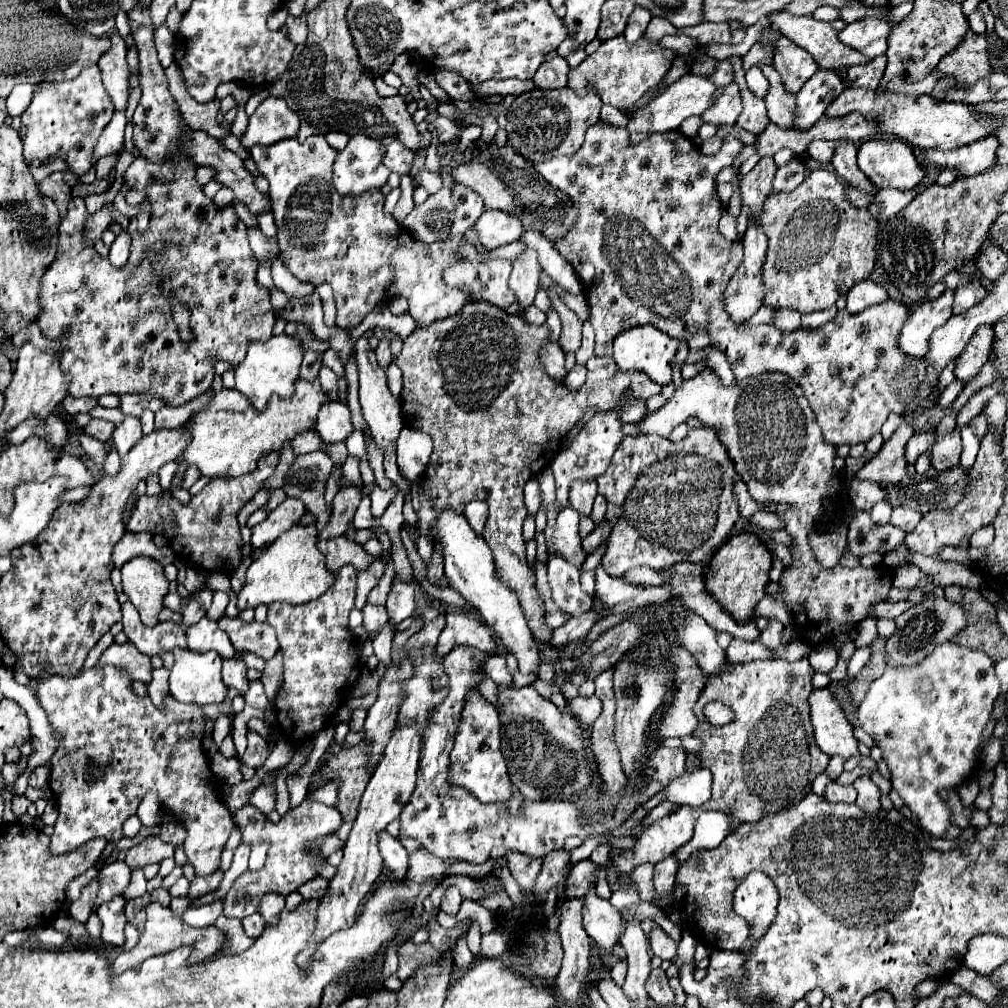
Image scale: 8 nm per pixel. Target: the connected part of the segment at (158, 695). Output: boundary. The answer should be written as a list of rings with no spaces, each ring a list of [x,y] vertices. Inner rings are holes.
[[[154,669],[152,671],[152,683],[148,685],[148,695],[152,699],[154,705],[162,705],[162,701],[166,699],[166,695],[170,695],[168,691],[168,669]]]

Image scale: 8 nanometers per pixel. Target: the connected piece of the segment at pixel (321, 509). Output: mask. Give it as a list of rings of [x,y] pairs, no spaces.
[[[320,451],[298,455],[284,483],[288,497],[298,497],[304,501],[306,509],[316,517],[316,527],[320,531],[326,527],[332,513],[332,509],[324,501],[326,481],[330,477],[332,465],[332,459]]]

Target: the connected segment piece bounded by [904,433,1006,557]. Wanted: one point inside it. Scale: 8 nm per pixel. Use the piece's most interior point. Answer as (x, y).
(987, 479)

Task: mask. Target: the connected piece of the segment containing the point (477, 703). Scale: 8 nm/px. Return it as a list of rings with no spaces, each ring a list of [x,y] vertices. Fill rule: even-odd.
[[[470,691],[468,701],[462,711],[462,721],[456,731],[454,749],[450,755],[450,783],[462,785],[472,791],[482,803],[508,801],[514,793],[506,761],[500,751],[500,721],[496,709],[480,695],[480,691]]]

